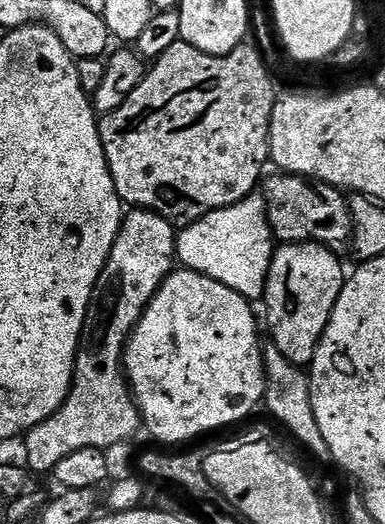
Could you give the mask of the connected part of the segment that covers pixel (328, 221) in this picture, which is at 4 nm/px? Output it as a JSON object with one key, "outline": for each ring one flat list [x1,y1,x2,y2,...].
{"outline":[[273,174,265,176,260,194,266,203,266,219,279,244,321,243,335,253,342,253,345,247,347,250,351,246,354,217,350,213,347,196,339,188,332,187,329,183,311,181,300,175]]}

